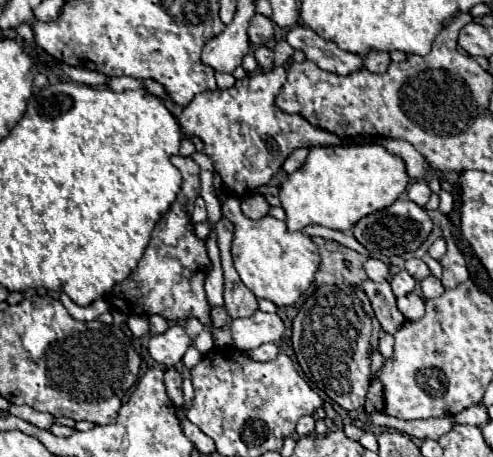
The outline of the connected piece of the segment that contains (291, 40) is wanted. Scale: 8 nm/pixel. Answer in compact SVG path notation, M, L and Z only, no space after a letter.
M296 26L288 32L288 44L294 50L302 50L308 60L318 64L322 70L334 74L352 74L352 70L362 68L362 58L354 52L338 48L336 42L320 38L314 30L306 26Z

